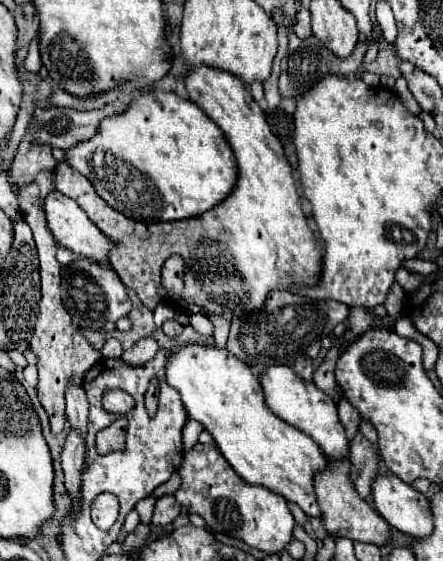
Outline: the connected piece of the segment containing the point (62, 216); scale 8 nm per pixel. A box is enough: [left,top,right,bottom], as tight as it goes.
[42,190,112,264]

